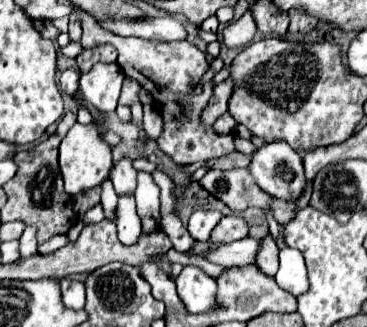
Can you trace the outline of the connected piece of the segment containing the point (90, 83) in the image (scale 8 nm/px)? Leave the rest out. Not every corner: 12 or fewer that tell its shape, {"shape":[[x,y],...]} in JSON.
{"shape":[[95,64],[79,90],[103,114],[115,112],[125,74]]}

